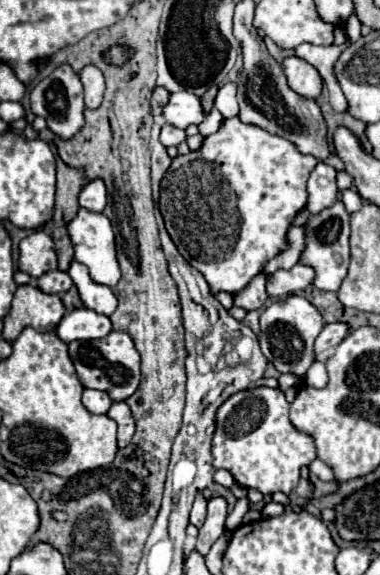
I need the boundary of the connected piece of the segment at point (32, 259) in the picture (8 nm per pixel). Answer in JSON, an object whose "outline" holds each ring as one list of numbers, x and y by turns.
{"outline":[[43,230,31,232,27,238,23,238,19,250,21,250,19,270,33,278,39,278,41,274,57,268,57,254,53,240]]}

